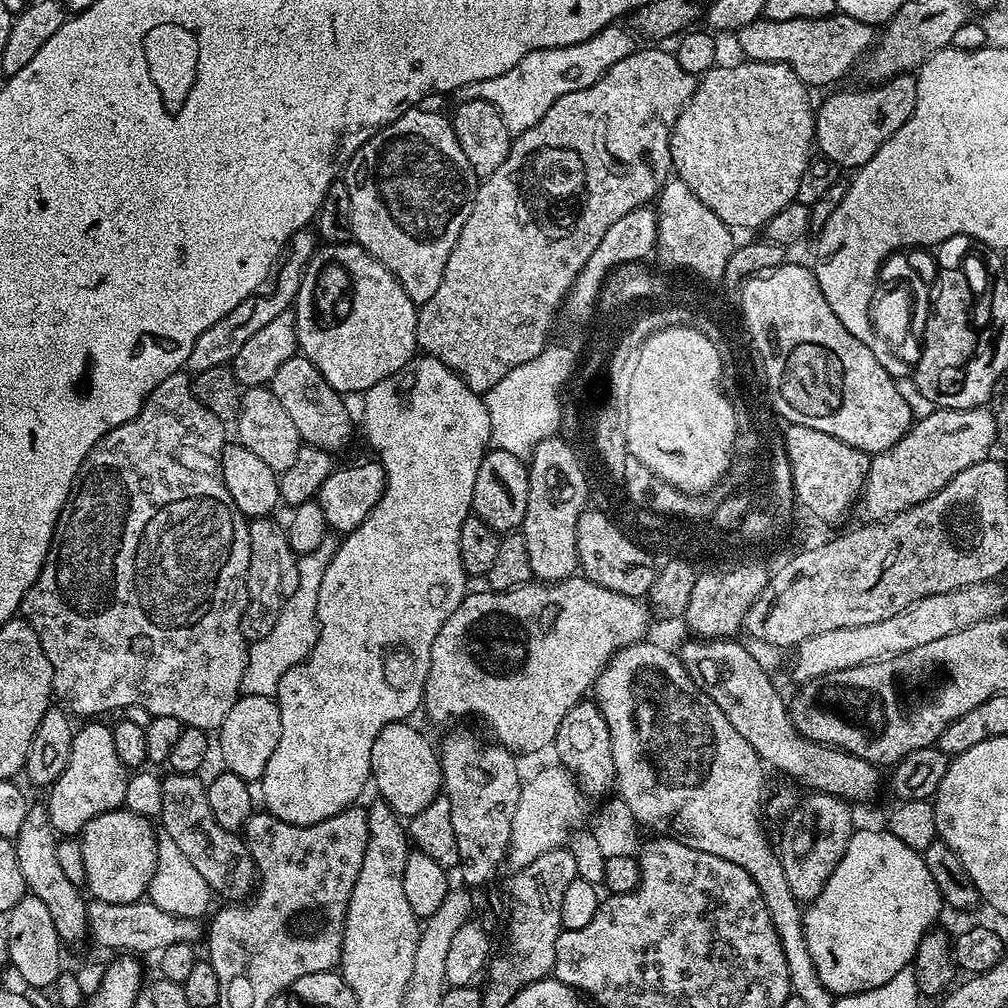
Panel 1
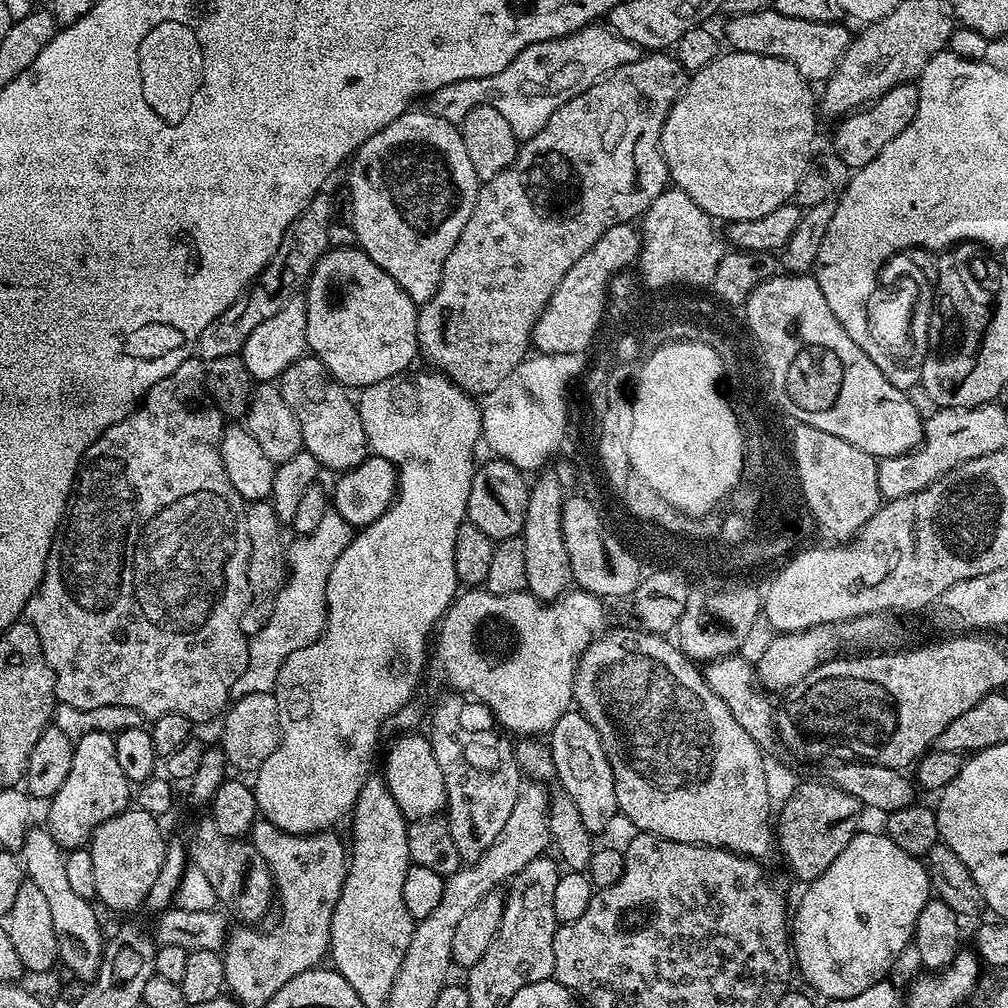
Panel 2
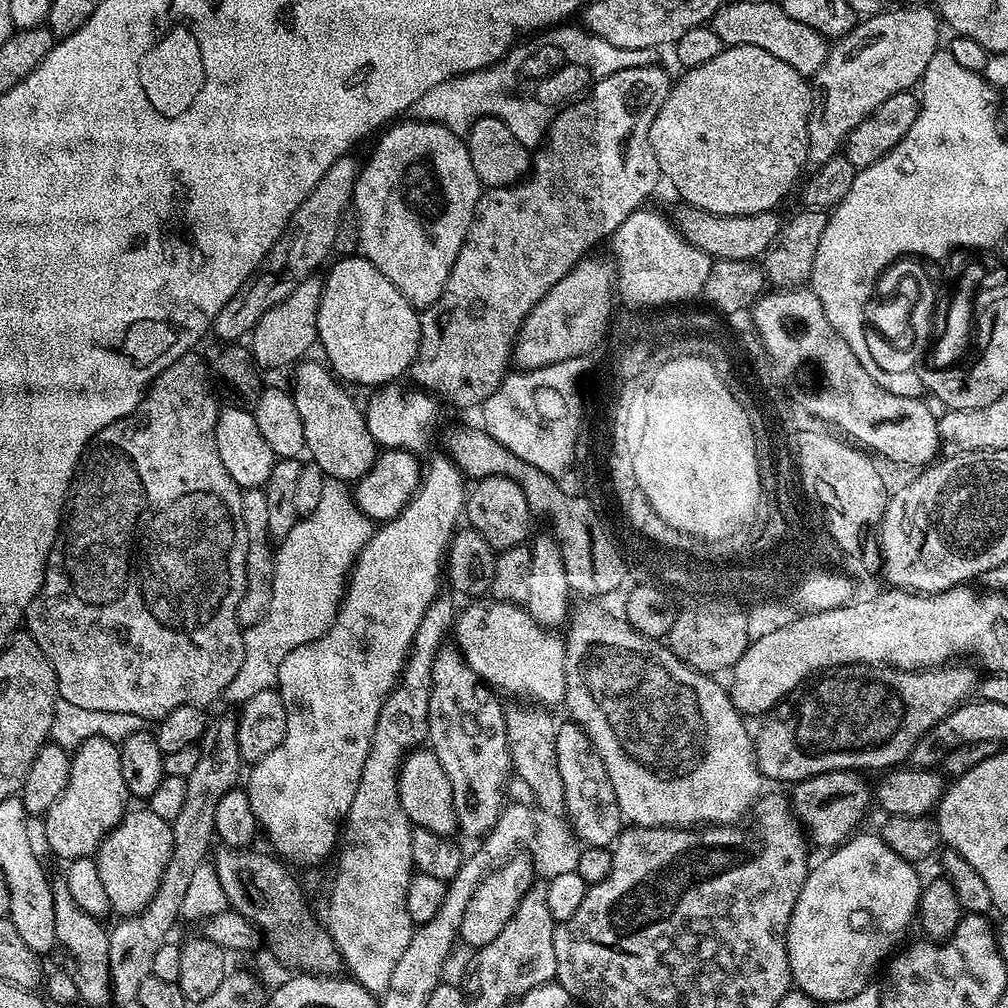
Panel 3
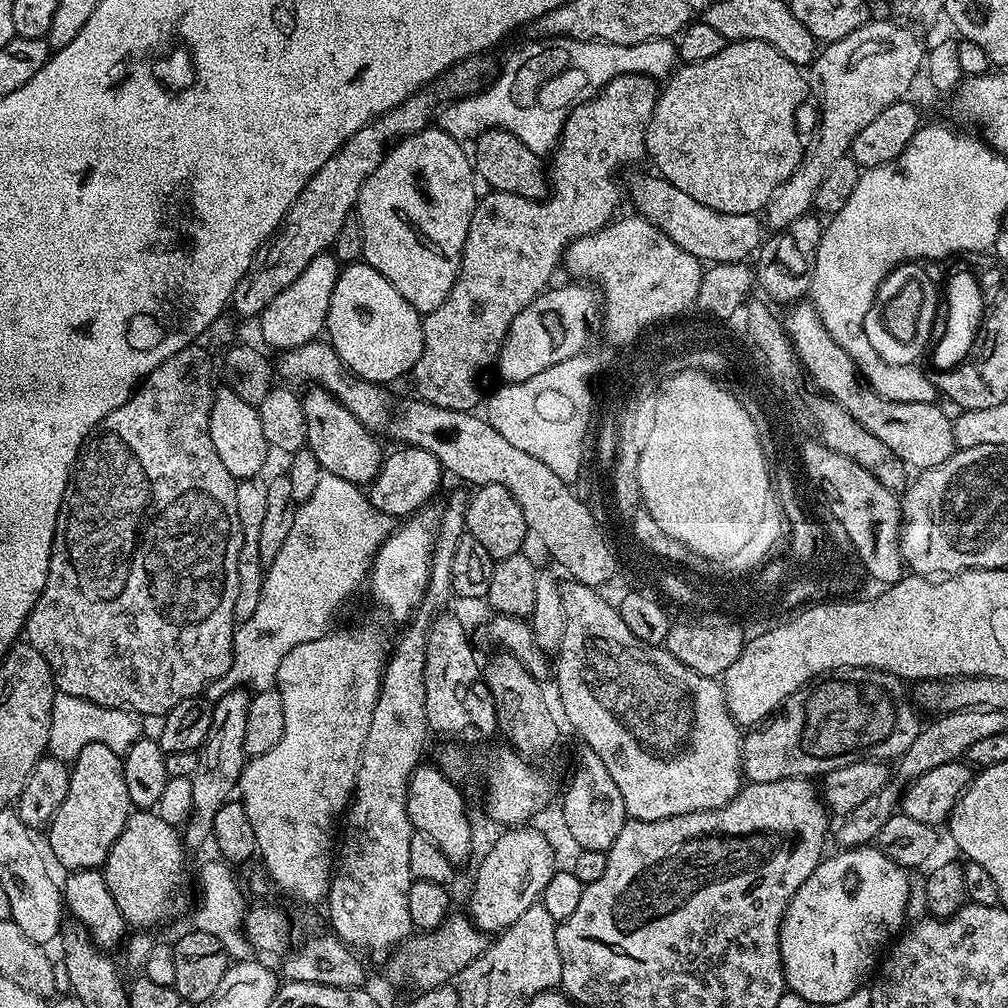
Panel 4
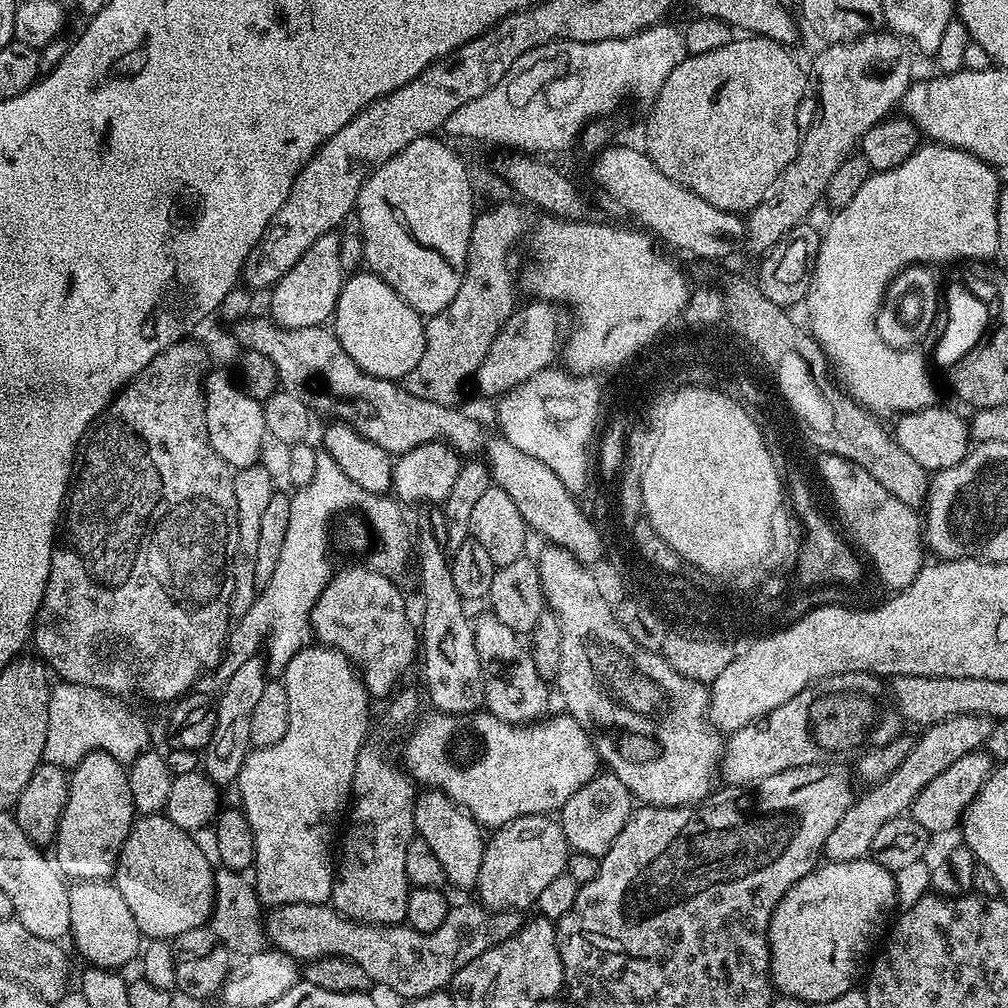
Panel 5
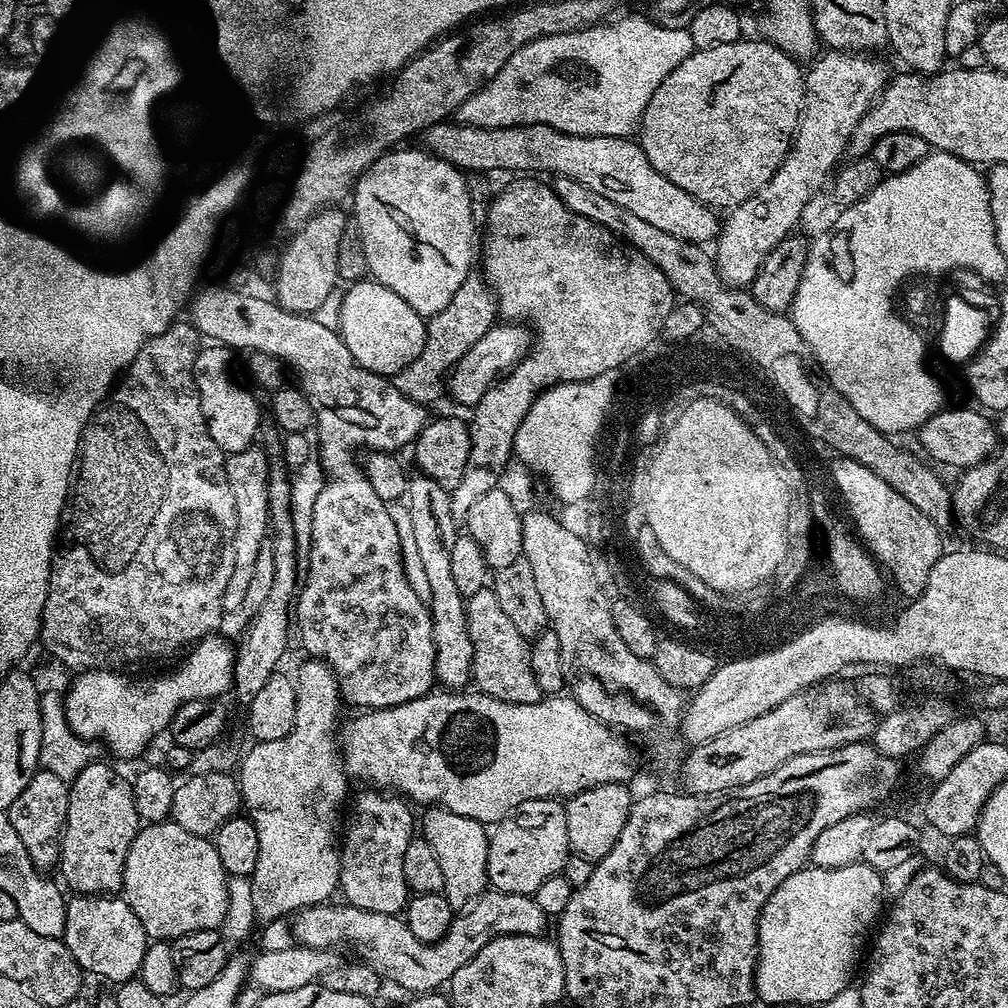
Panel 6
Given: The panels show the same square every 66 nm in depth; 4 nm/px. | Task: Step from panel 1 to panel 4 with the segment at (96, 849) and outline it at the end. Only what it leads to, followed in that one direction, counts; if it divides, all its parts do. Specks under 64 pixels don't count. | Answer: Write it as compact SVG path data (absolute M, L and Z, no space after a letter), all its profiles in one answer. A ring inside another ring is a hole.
M136 810L129 816L122 834L118 834L102 866L102 871L110 894L114 894L114 902L118 902L118 910L122 910L125 921L131 927L132 924L136 927L133 929L152 930L148 928L178 915L187 906L187 898L180 896L180 891L184 888L182 884L184 852L186 853L186 845L177 825L163 821L156 810Z

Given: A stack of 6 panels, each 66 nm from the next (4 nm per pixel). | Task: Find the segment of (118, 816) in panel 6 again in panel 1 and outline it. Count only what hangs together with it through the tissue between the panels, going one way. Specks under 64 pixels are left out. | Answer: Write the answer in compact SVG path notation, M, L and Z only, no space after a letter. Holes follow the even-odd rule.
M84 722L72 733L72 749L70 762L66 770L47 789L46 807L50 814L50 822L54 830L64 838L75 837L84 829L90 818L98 818L98 814L117 811L124 804L129 769L114 751L114 734L111 727L104 722Z

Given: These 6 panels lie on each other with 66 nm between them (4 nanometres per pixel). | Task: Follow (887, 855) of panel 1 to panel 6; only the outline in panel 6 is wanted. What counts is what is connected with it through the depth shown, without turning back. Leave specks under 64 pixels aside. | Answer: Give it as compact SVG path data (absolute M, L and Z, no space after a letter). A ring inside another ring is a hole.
M863 862L841 868L802 866L797 872L790 874L790 878L786 878L786 882L782 882L776 887L774 894L770 894L766 906L760 911L760 957L756 959L757 997L772 1006L778 1006L782 1002L794 1002L797 1006L819 1006L822 1002L830 1002L834 994L842 994L842 990L853 983L856 955L864 944L864 935L868 931L871 933L874 925L881 919L880 907L884 900L886 904L883 875Z

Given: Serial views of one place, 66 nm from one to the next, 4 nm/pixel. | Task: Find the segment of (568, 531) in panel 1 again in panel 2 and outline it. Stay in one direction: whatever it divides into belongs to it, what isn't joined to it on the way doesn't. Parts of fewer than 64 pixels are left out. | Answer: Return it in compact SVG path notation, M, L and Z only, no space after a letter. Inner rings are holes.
M541 471L535 477L537 480L531 481L526 506L526 522L522 533L526 546L527 591L545 602L560 599L565 592L569 591L573 583L570 554L566 554L566 542L562 534L562 514L566 491L564 492L563 486L560 485L559 478L548 471Z

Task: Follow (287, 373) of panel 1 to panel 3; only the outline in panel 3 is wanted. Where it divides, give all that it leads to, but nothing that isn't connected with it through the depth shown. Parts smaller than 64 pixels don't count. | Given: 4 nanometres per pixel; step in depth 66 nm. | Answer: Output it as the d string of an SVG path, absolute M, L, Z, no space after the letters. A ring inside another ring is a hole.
M305 359L295 365L296 377L290 385L292 401L298 408L298 418L302 418L302 434L307 455L312 455L309 456L311 463L319 466L325 477L333 481L361 480L378 455L376 440L366 426L361 405L356 405L351 394L347 392L349 389L338 382L327 363L312 359Z

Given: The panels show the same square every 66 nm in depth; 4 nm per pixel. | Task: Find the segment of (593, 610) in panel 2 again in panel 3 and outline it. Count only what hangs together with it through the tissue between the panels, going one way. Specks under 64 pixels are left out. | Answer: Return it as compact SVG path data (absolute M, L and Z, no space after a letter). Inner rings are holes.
M488 598L465 604L454 621L454 644L476 677L497 693L525 696L525 701L536 706L563 705L565 637L539 624L527 607L519 604Z

